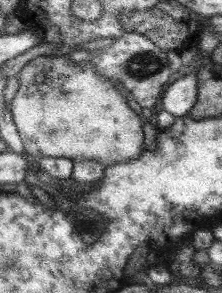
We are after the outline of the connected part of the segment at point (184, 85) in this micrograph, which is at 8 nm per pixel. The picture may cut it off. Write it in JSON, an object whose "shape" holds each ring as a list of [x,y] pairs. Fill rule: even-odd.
{"shape":[[[195,73],[179,77],[171,83],[162,94],[162,110],[166,110],[173,117],[186,117],[196,100]]]}

